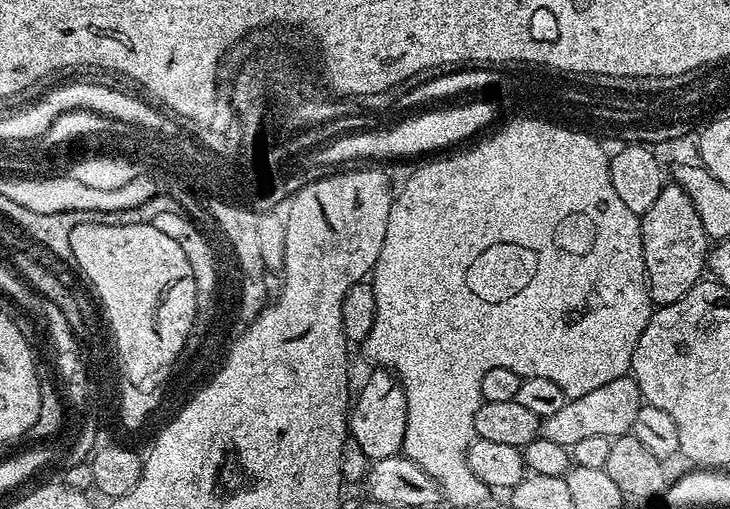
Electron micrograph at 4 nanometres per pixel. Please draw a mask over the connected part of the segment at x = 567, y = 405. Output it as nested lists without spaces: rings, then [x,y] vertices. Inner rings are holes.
[[[631,375],[619,376],[614,378],[614,382],[606,382],[606,386],[598,386],[598,390],[590,390],[590,394],[582,394],[582,398],[565,399],[562,410],[543,417],[542,436],[566,449],[571,449],[572,444],[581,438],[612,440],[617,436],[627,436],[634,426],[634,418],[638,418],[641,403],[640,387],[636,381]]]

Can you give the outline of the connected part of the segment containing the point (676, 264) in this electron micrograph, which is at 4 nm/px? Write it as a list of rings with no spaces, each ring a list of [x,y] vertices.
[[[675,182],[665,183],[650,210],[639,217],[644,251],[644,277],[648,279],[648,296],[653,305],[663,306],[678,302],[682,294],[700,283],[706,272],[710,241],[702,230],[702,218],[690,202],[690,194]]]

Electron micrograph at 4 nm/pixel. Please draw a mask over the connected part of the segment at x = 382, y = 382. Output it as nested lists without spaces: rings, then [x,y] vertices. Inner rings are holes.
[[[372,370],[368,376],[368,381],[360,388],[360,393],[355,393],[350,404],[348,413],[348,431],[350,439],[358,442],[362,446],[362,454],[368,456],[369,461],[378,461],[391,456],[398,456],[403,453],[404,439],[406,438],[406,394],[400,381],[388,370]]]

